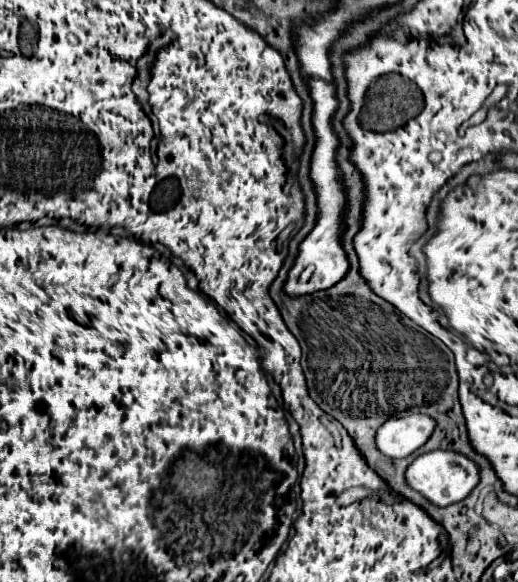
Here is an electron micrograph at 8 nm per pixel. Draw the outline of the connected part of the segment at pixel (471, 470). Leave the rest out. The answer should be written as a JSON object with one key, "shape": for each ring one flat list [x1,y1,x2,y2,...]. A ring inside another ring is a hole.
{"shape":[[434,450,418,456,406,470,406,482,424,494,436,506,448,506,464,500,480,482,480,466,468,456,452,450]]}

